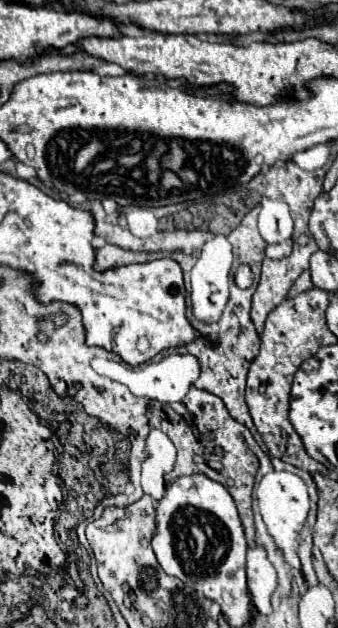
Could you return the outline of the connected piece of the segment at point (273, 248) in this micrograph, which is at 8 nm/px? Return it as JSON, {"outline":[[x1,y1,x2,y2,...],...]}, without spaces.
{"outline":[[284,241,280,245,268,245,266,247,266,257,270,259,282,259,282,257,288,257,288,253,292,253,292,241]]}

